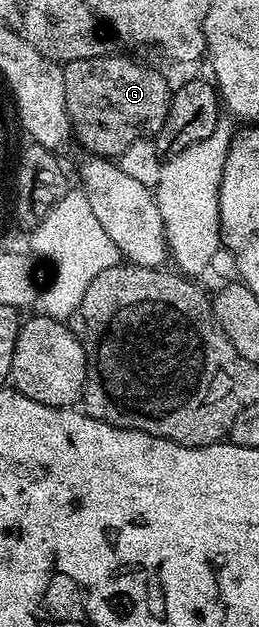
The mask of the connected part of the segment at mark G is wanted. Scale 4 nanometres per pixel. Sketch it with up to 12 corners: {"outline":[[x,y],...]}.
{"outline":[[107,52],[62,66],[72,138],[117,159],[157,135],[172,86]]}

